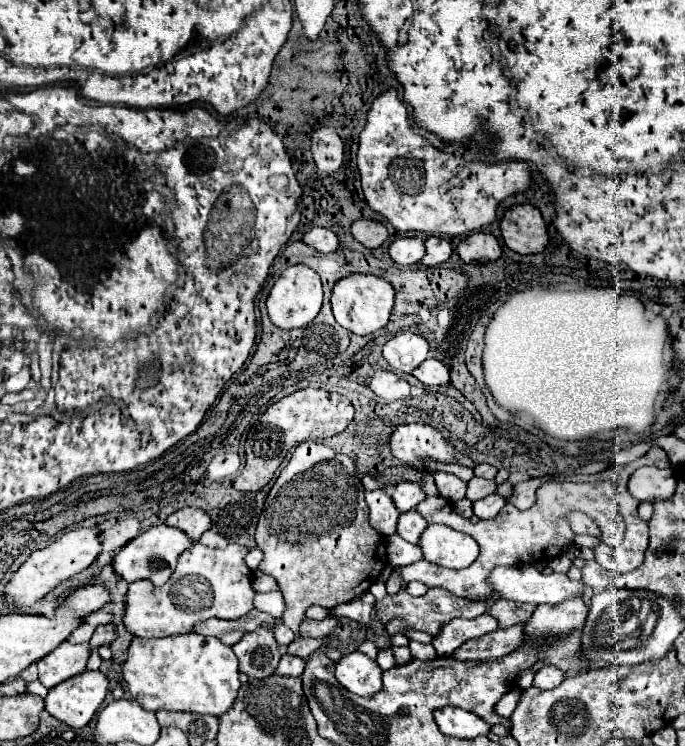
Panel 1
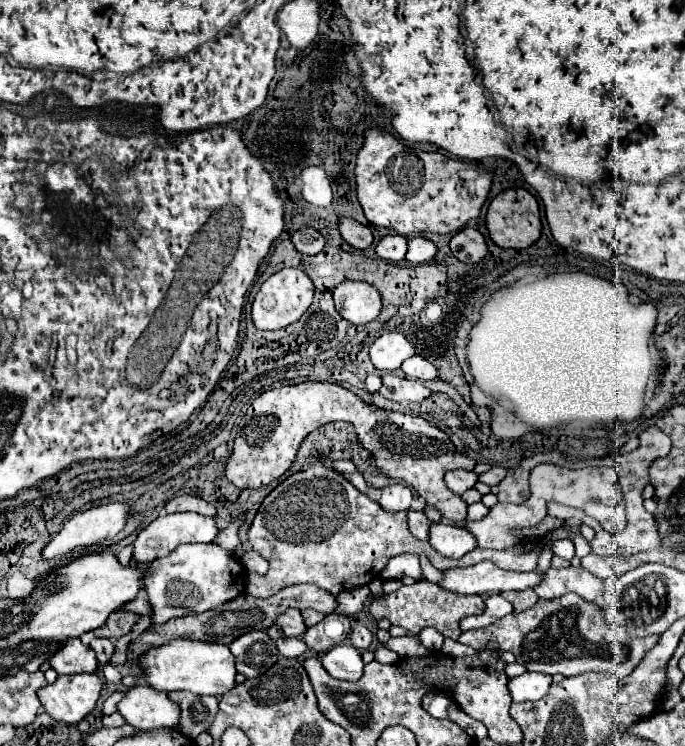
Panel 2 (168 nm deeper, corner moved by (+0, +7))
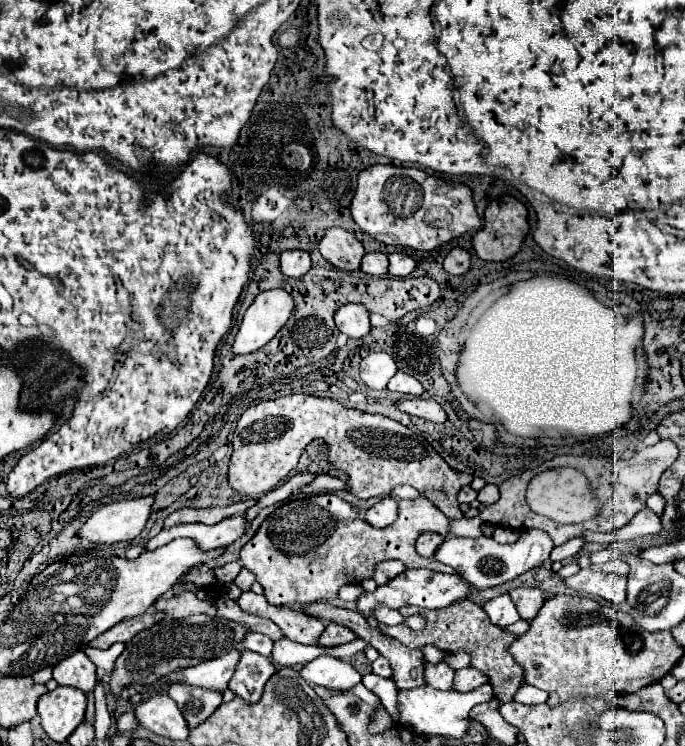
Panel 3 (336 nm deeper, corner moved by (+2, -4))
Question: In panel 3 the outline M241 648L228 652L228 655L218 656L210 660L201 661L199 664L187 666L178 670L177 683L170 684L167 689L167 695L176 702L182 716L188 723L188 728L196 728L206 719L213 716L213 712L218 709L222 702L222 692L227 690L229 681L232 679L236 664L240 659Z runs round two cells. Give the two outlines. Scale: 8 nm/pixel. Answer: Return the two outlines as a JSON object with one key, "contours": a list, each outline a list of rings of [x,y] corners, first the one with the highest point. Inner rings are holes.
{"contours":[[[[241,648],[228,652],[228,655],[218,656],[199,664],[187,666],[178,670],[177,683],[188,687],[205,688],[205,691],[222,693],[227,690],[232,679],[236,664],[240,659]]],[[[178,683],[170,684],[167,695],[176,702],[188,728],[196,728],[213,716],[222,702],[222,693],[205,691],[205,688],[188,687]]]]}

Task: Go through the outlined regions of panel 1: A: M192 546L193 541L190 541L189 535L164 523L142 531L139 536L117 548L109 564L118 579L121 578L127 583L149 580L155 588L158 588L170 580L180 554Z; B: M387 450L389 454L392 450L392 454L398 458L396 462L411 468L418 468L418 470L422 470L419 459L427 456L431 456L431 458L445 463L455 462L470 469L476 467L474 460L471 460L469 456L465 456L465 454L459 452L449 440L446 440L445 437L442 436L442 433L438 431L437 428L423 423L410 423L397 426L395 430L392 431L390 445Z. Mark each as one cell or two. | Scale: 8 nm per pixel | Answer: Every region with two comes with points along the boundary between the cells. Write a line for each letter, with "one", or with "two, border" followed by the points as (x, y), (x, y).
A: one
B: one

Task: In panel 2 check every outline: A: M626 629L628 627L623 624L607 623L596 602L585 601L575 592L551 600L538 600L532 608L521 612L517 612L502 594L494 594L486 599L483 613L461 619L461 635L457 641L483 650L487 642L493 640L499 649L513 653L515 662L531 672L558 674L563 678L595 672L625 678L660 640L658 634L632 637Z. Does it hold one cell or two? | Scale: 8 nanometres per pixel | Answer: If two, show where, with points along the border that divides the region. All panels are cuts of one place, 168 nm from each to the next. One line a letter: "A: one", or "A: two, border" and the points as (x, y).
A: two, border (514, 610), (501, 616), (489, 625), (468, 628), (461, 632)

